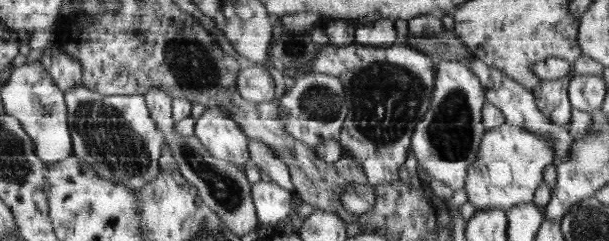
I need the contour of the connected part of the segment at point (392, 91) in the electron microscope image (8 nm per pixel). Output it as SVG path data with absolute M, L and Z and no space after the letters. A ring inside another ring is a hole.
M330 43L318 50L318 56L312 62L312 72L336 76L345 84L348 115L338 137L340 145L345 150L345 156L353 156L364 167L371 186L399 179L398 174L408 158L416 126L424 120L431 107L436 70L438 64L434 64L426 54L406 46L405 43L386 48L368 48L360 43L338 47Z

